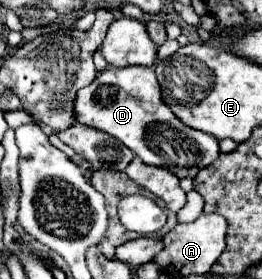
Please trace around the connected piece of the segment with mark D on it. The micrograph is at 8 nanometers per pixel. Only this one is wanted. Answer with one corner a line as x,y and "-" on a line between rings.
107,66
103,72
97,72
95,80
77,92
73,112
77,124
115,136
145,164
167,168
179,178
193,178
221,154
213,136
185,126
163,104
155,70
149,66

